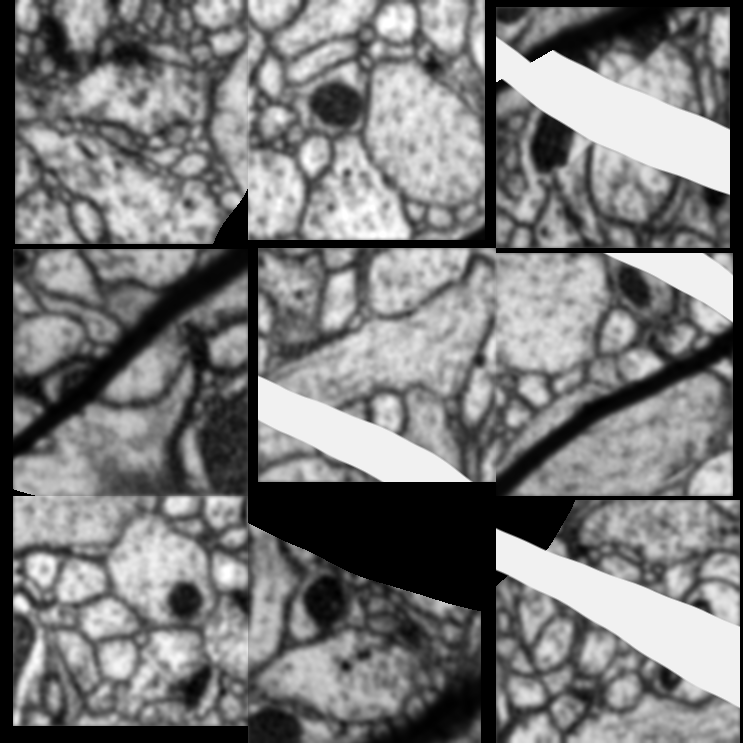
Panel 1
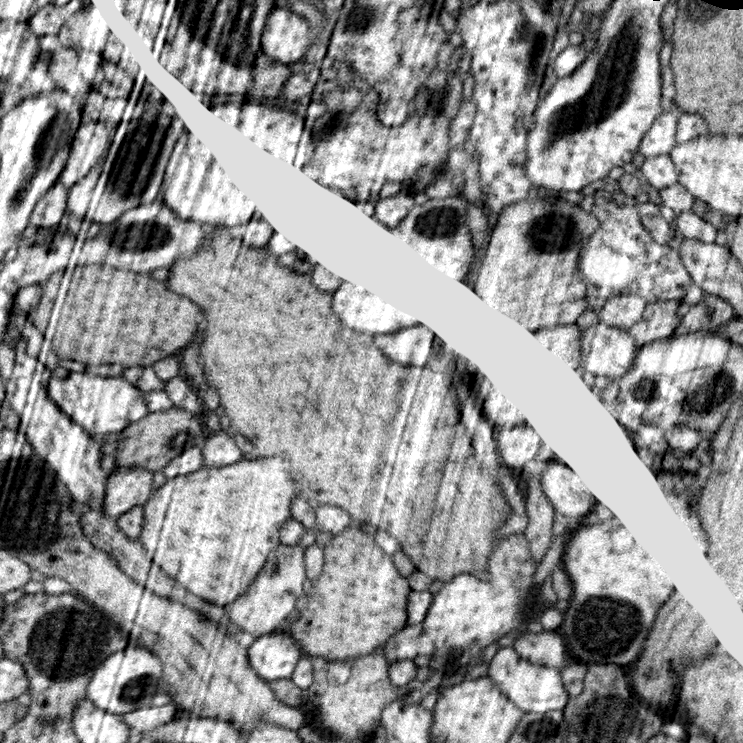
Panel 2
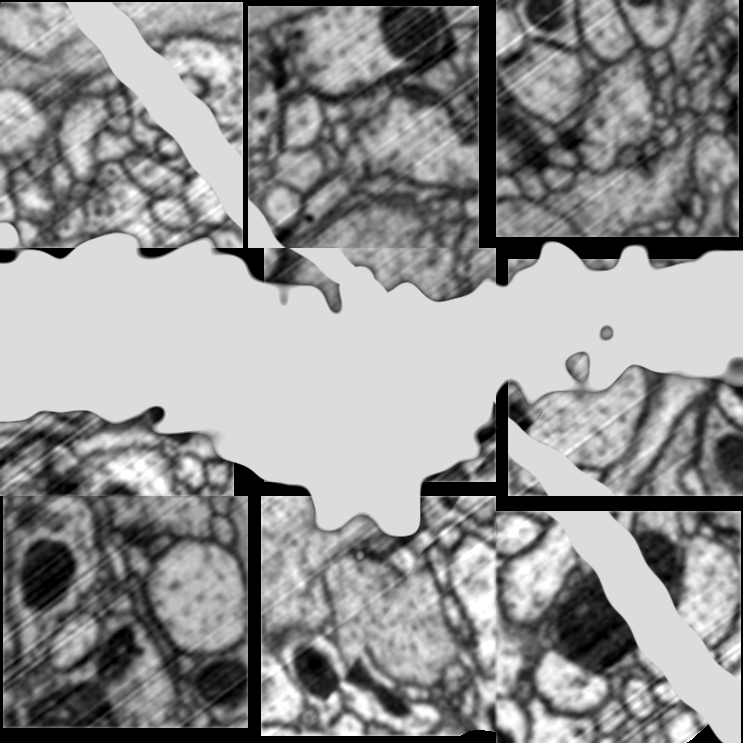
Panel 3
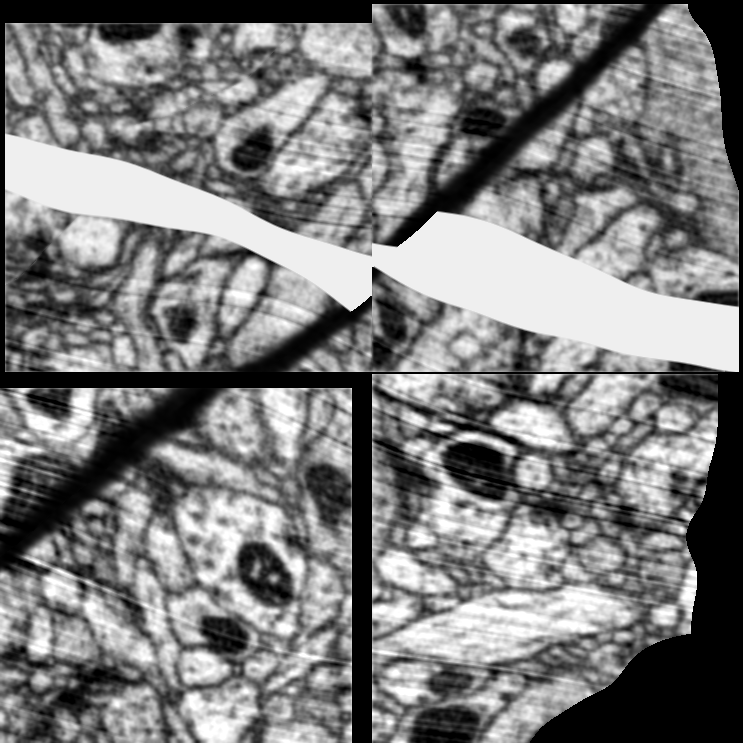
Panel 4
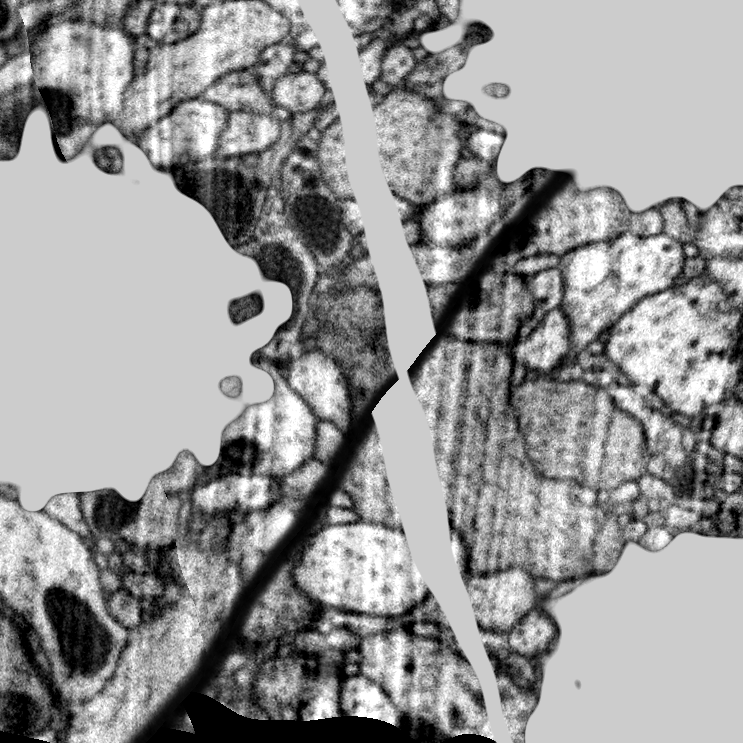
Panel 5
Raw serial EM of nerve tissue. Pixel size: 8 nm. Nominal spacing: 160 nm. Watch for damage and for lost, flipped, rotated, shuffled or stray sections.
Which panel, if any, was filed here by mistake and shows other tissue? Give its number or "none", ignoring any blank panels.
4

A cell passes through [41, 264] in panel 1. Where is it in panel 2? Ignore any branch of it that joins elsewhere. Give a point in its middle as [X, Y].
[535, 688]

